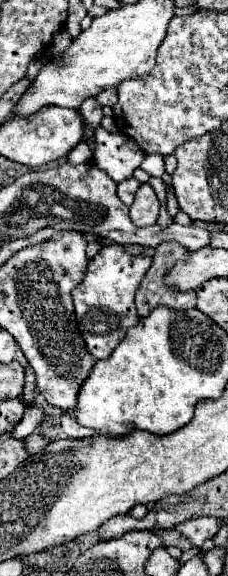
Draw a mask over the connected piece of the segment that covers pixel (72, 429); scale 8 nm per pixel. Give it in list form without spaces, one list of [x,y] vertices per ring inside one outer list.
[[[62,414],[62,430],[64,430],[64,434],[66,434],[68,438],[88,438],[90,434],[96,432],[94,428],[86,428],[86,426],[74,422],[74,420],[72,420],[70,416],[66,416],[66,414]]]

